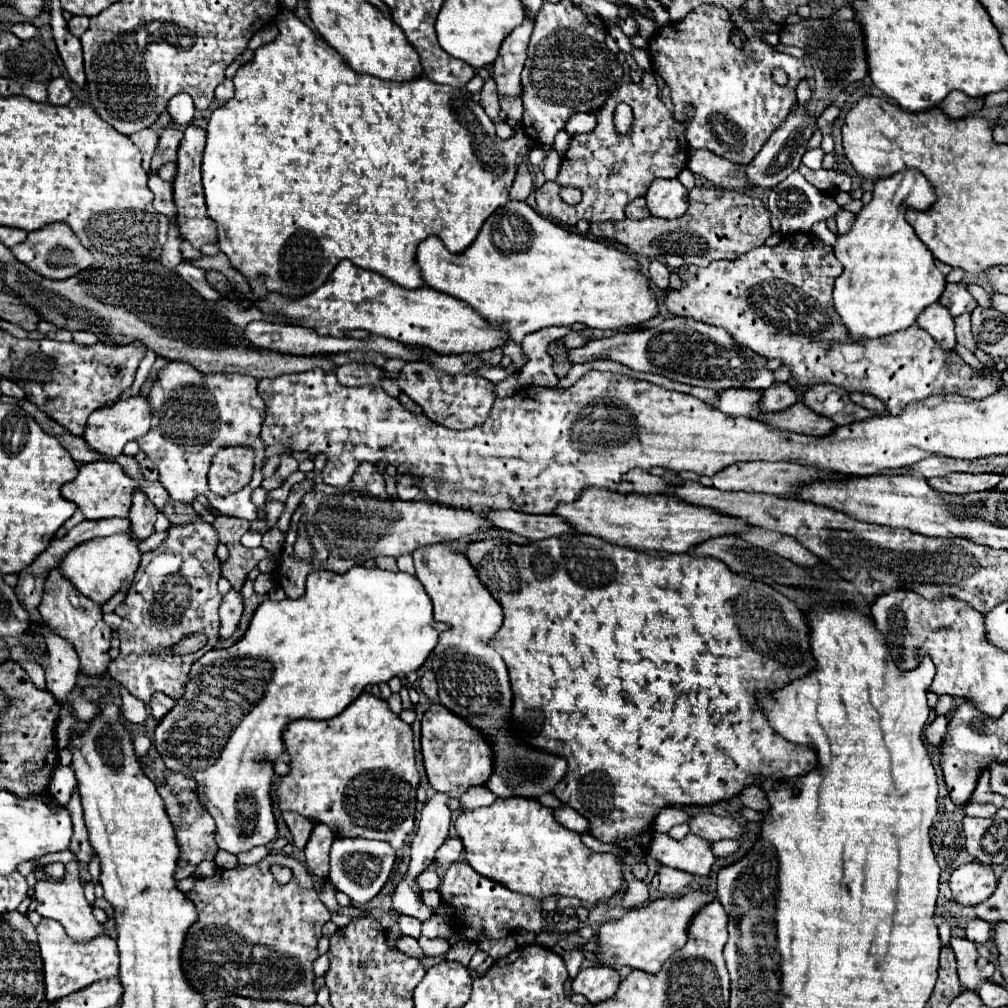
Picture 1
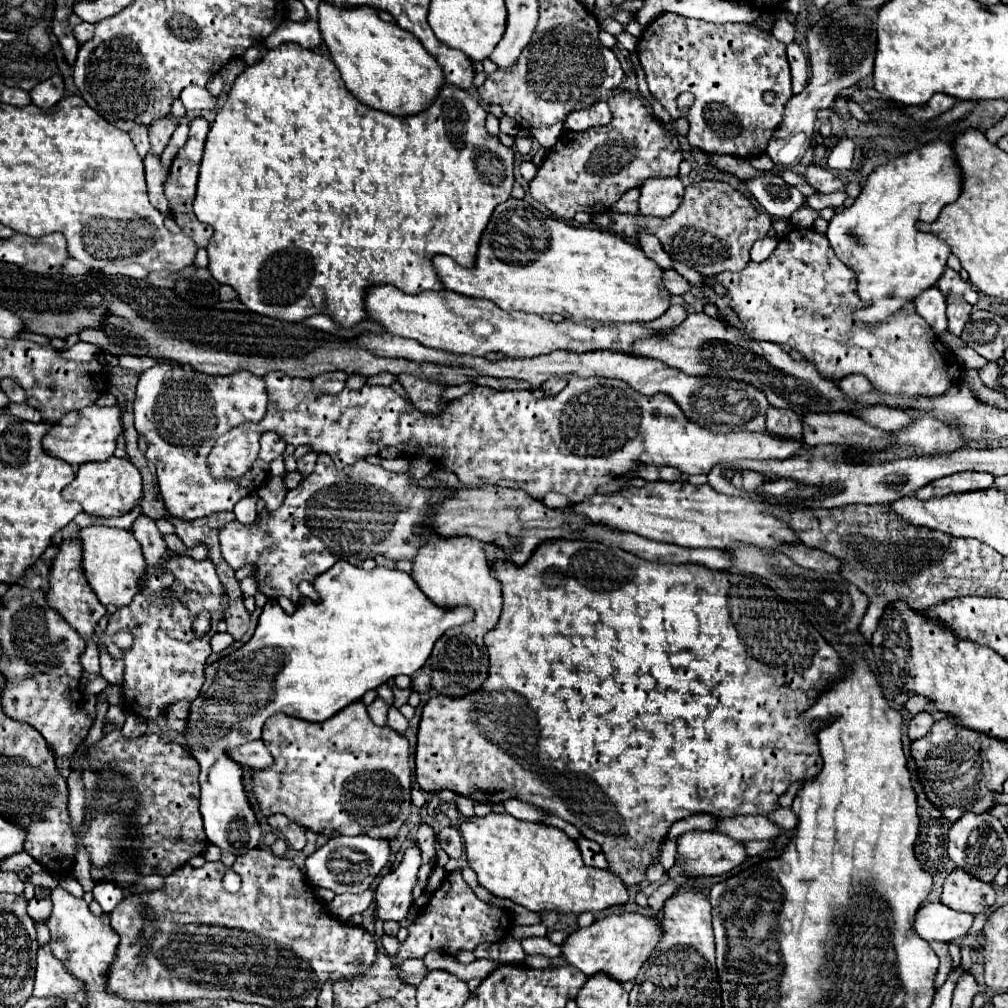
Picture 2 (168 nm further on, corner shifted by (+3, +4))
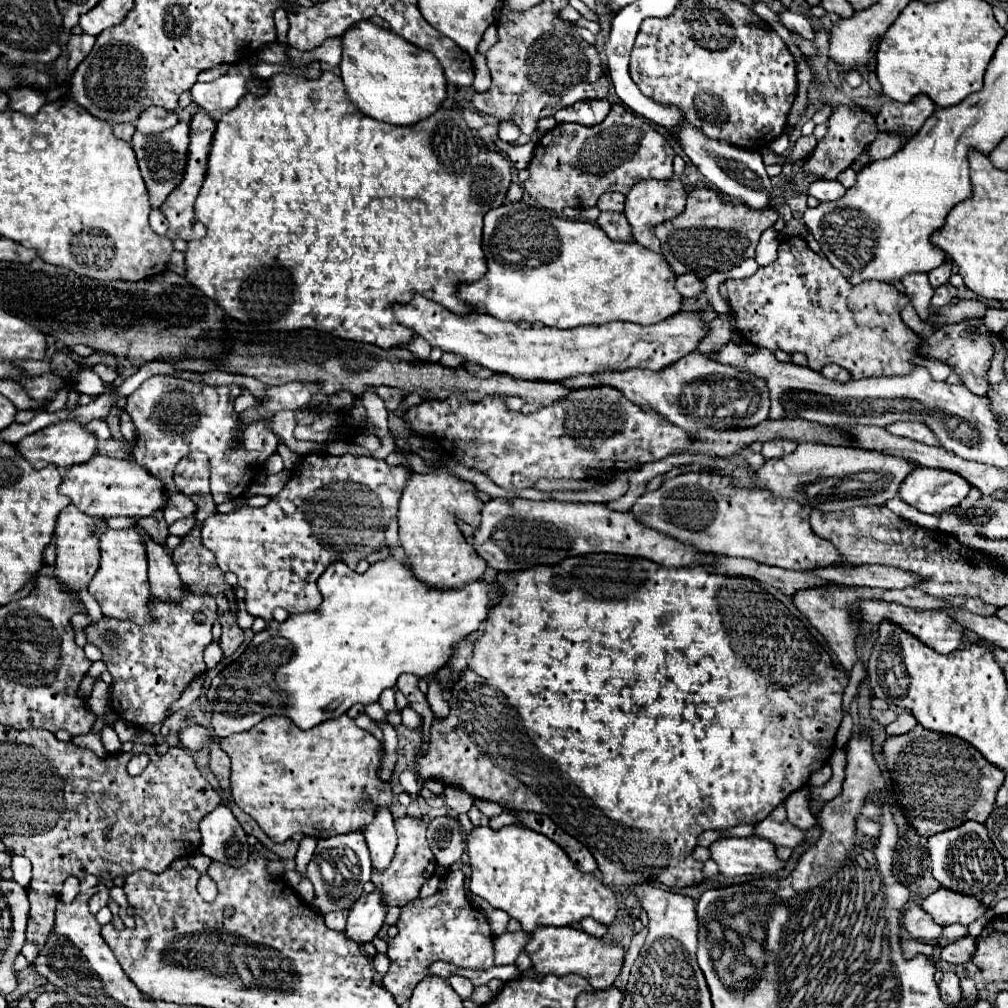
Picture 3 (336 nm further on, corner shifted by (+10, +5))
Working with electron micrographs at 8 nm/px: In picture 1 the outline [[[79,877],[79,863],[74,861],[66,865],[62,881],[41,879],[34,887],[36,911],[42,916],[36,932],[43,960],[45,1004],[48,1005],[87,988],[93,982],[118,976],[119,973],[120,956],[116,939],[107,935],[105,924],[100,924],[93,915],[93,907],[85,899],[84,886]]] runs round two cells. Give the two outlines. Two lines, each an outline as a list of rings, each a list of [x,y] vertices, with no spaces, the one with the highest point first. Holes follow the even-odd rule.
[[[74,861],[66,865],[66,872],[62,881],[38,881],[34,887],[34,894],[37,898],[36,911],[42,919],[52,919],[63,926],[68,937],[74,938],[75,942],[91,942],[98,936],[107,935],[105,924],[100,924],[93,915],[93,907],[84,896],[84,886],[79,879],[79,863]]]
[[[44,918],[37,925],[40,956],[43,960],[43,976],[45,987],[45,1004],[52,1005],[68,994],[73,994],[87,988],[102,978],[118,976],[120,956],[116,939],[103,935],[94,938],[91,942],[75,942],[56,920]]]

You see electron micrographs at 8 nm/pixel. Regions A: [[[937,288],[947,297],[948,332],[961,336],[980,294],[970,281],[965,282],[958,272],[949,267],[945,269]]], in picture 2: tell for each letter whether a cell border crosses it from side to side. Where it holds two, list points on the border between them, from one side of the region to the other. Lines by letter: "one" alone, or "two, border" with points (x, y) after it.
A: two, border (947, 297), (949, 295), (962, 296), (971, 306)

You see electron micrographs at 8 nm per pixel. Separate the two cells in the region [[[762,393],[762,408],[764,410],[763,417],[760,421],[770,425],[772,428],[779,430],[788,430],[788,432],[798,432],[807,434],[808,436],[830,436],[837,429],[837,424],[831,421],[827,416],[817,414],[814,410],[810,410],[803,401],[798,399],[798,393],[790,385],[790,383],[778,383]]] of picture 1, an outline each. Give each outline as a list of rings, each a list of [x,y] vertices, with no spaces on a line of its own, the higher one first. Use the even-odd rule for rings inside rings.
[[[778,383],[762,393],[762,408],[764,413],[777,414],[787,410],[799,401],[798,393],[790,383]]]
[[[799,400],[783,412],[764,413],[760,421],[779,430],[798,432],[808,436],[830,436],[837,429],[837,424],[827,416],[810,410],[803,401]]]

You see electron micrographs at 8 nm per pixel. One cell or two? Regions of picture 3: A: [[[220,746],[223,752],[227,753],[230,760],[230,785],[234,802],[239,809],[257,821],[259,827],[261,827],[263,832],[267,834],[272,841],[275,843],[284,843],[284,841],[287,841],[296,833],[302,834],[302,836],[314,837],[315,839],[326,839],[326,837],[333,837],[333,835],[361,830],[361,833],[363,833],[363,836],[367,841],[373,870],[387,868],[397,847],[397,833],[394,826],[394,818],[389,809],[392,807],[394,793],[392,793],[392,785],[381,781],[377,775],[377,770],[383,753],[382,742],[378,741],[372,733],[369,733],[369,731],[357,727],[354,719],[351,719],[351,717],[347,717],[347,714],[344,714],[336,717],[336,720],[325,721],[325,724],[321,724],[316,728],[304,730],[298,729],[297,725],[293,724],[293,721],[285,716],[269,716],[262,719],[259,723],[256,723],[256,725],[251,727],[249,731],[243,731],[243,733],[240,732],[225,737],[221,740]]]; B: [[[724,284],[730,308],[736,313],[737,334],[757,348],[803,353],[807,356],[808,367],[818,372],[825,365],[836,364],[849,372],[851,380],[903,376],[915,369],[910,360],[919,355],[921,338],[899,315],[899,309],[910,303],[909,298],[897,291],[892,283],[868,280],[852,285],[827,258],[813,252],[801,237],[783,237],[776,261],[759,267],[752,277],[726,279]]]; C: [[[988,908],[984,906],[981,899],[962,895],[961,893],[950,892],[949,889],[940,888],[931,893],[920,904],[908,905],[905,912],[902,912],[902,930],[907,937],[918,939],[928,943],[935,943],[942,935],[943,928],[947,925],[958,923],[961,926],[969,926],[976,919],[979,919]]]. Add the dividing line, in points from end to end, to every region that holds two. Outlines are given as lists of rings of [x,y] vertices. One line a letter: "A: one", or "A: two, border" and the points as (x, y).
A: two, border (388, 808), (378, 807), (373, 813), (372, 819), (360, 829)
B: one
C: two, border (920, 904), (929, 917), (936, 924), (940, 924), (943, 927)

